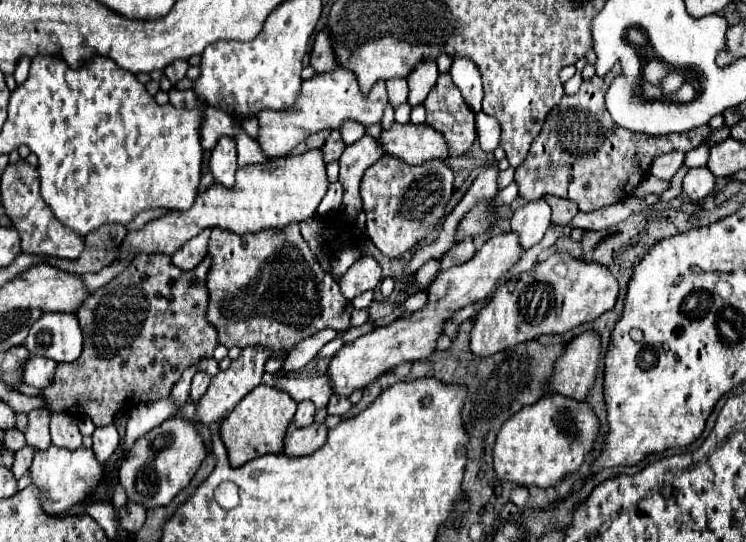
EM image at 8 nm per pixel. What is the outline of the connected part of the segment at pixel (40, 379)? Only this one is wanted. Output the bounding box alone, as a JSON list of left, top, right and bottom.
[23,357,57,389]

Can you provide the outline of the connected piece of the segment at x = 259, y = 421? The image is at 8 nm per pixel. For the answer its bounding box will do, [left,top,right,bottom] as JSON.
[221,385,297,467]

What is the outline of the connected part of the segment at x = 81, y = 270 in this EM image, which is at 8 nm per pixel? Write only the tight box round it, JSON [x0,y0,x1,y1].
[45,225,127,275]

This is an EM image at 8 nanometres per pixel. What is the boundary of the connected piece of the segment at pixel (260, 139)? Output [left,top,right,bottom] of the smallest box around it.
[255,67,387,157]

